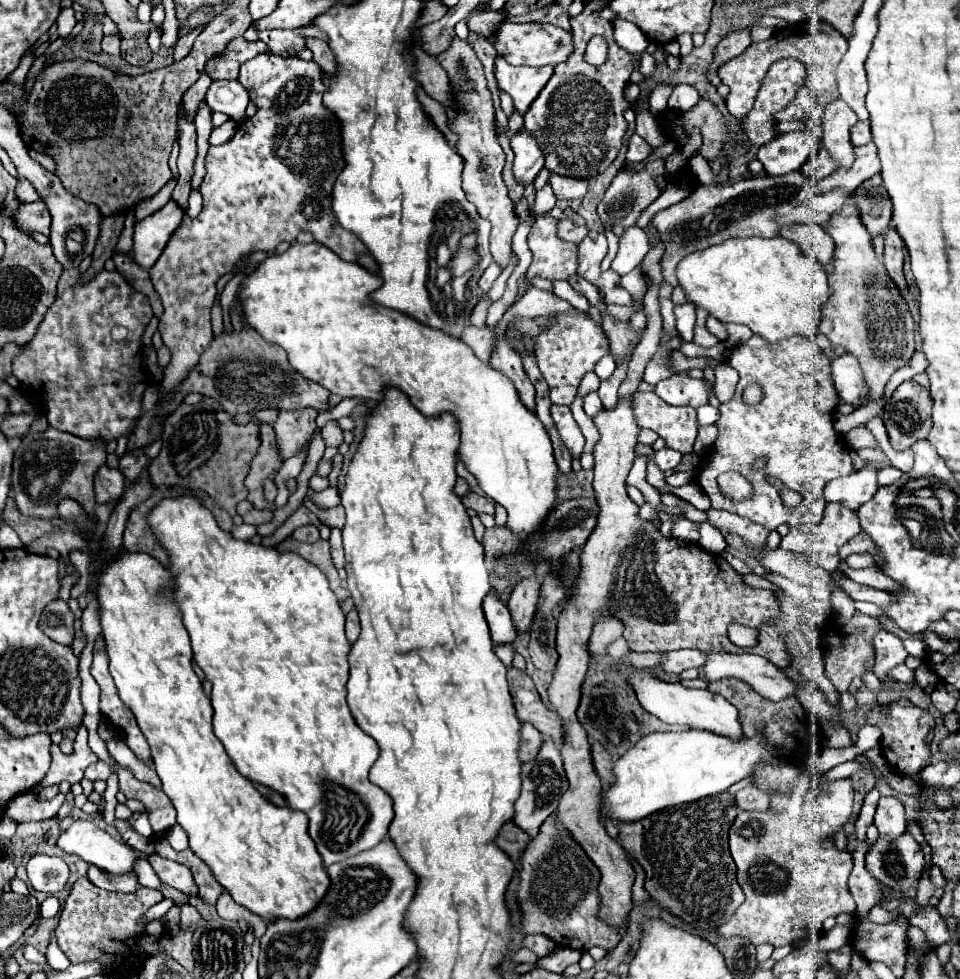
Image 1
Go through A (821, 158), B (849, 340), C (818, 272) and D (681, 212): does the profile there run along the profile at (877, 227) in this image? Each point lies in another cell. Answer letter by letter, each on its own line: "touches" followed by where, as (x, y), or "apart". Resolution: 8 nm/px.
A: apart
B: touches (860, 217)
C: apart
D: touches (864, 181)

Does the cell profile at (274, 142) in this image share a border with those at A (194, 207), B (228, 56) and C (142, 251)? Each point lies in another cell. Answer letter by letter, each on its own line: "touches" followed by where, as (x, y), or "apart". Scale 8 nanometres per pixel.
A: touches (201, 205)
B: touches (247, 60)
C: touches (166, 242)

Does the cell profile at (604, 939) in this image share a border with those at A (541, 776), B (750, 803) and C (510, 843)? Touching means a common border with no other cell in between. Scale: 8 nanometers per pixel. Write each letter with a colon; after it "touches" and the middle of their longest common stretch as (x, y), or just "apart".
A: touches (540, 826)
B: apart
C: touches (523, 850)

